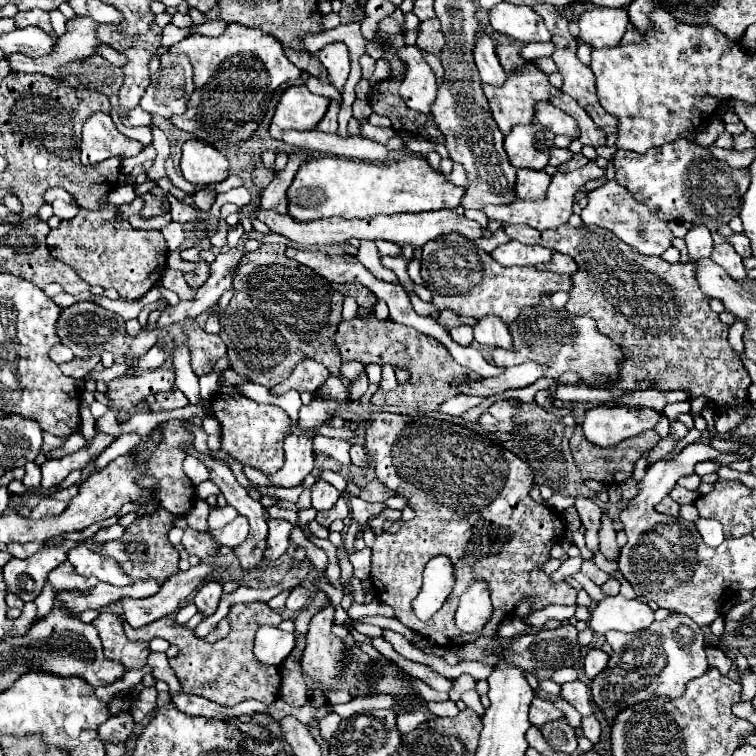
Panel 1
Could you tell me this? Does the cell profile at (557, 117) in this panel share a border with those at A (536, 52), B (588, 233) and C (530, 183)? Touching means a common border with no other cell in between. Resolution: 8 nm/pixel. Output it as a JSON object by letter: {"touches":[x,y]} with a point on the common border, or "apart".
{"A":"apart","B":"apart","C":"apart"}

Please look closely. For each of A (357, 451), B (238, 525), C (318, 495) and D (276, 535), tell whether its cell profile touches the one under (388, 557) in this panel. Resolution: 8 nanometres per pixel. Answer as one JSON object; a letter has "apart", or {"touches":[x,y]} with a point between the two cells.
{"A":{"touches":[367,454]},"B":"apart","C":"apart","D":"apart"}

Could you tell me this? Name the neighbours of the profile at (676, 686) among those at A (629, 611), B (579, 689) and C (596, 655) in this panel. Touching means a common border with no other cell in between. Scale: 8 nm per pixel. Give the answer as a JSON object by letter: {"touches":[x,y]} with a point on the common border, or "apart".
{"A":{"touches":[628,632]},"B":{"touches":[590,693]},"C":{"touches":[603,669]}}

